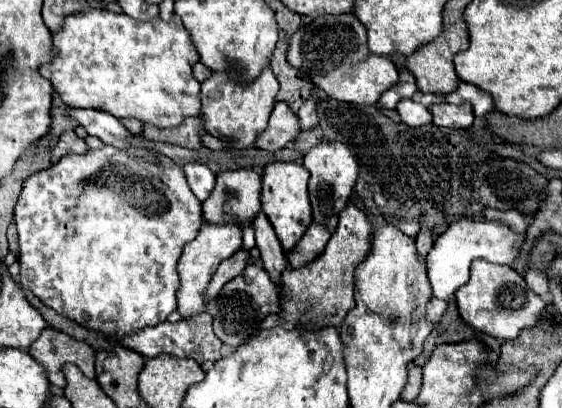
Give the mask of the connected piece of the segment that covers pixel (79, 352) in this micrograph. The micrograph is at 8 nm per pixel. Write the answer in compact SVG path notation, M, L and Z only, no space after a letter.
M45 328L29 346L29 354L45 368L47 380L57 388L65 388L61 368L67 362L77 364L87 378L95 378L95 350L87 342L75 340L61 330Z

